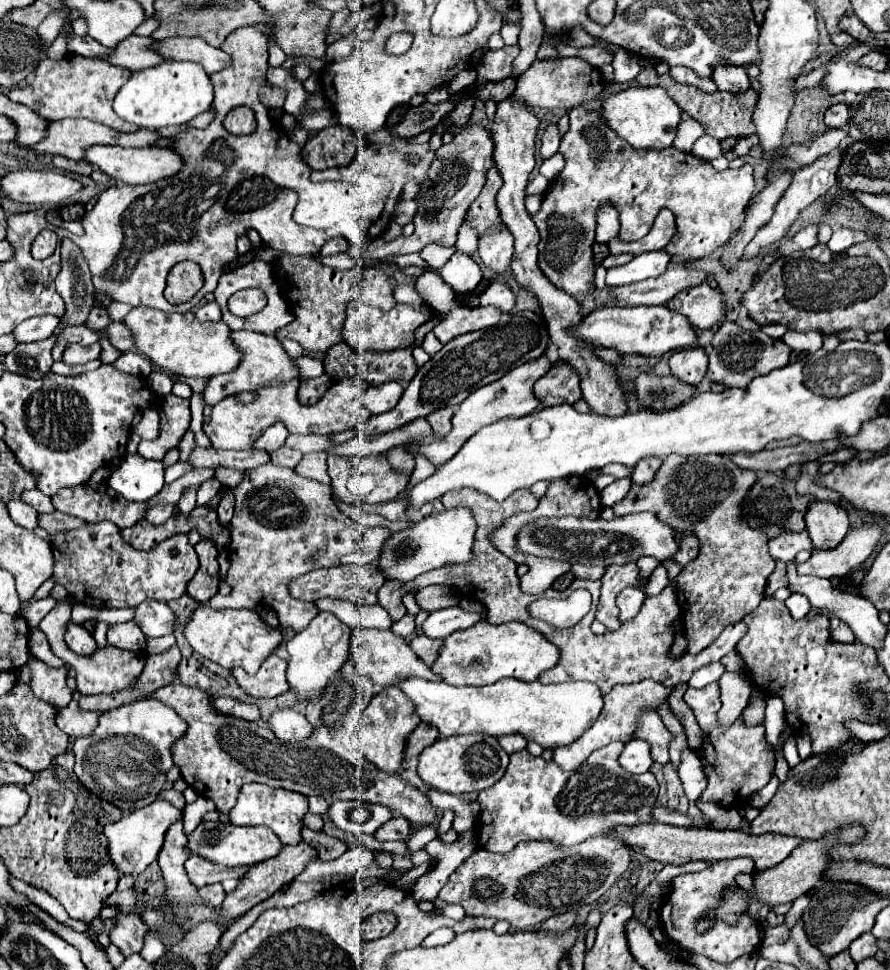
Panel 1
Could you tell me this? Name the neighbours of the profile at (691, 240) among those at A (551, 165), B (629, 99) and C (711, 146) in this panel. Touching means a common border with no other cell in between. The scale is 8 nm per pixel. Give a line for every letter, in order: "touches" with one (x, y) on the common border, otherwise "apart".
A: touches (562, 168)
B: touches (625, 139)
C: touches (700, 157)

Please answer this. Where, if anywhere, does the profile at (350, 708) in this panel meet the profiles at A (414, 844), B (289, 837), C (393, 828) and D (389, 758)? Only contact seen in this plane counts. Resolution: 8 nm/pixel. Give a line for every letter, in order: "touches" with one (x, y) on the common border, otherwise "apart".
A: touches (426, 825)
B: touches (266, 785)
C: touches (405, 818)
D: touches (372, 761)

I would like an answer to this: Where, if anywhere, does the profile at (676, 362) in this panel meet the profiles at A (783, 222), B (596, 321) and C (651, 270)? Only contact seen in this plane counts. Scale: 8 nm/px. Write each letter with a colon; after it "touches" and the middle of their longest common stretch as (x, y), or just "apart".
A: apart
B: touches (681, 349)
C: apart

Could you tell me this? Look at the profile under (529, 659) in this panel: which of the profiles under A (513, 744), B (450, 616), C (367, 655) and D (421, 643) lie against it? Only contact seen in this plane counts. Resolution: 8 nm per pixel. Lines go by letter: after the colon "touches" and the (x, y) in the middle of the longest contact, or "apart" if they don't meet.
A: apart
B: touches (463, 629)
C: touches (436, 673)
D: touches (438, 653)

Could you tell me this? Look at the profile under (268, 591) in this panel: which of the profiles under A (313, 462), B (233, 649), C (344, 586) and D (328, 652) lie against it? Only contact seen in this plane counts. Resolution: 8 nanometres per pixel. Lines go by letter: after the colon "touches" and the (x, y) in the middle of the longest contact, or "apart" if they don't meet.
A: touches (317, 480)
B: touches (228, 607)
C: touches (318, 568)
D: touches (309, 623)

